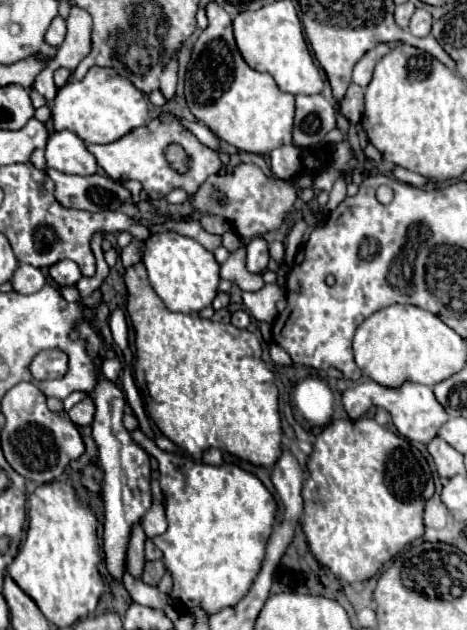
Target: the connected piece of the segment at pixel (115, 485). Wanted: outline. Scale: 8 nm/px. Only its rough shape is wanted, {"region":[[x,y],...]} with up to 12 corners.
{"region":[[88,321],[96,365],[92,435],[104,471],[104,551],[122,577],[130,529],[150,509],[150,457],[122,425],[122,389],[102,373]]}

